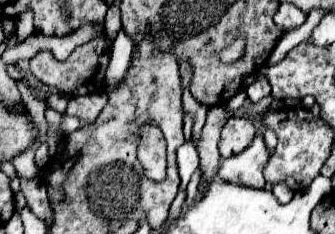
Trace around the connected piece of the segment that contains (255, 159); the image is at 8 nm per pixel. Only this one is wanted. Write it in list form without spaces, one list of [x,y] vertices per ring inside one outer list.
[[[261,133],[255,135],[251,141],[251,147],[241,151],[239,155],[233,155],[229,159],[223,159],[219,167],[219,177],[229,183],[241,183],[243,187],[255,187],[263,189],[263,167],[269,161],[269,149],[265,145],[265,139]]]

